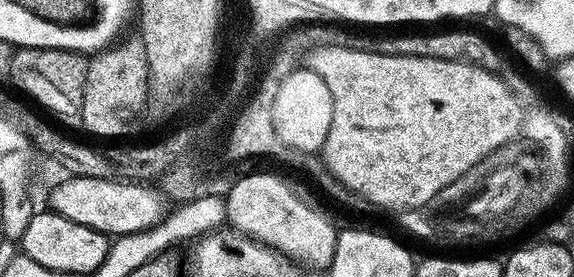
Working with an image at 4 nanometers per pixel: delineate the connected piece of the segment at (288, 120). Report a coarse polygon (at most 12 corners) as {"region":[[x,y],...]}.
{"region":[[306,66],[278,88],[276,136],[321,151],[333,121],[329,86]]}

